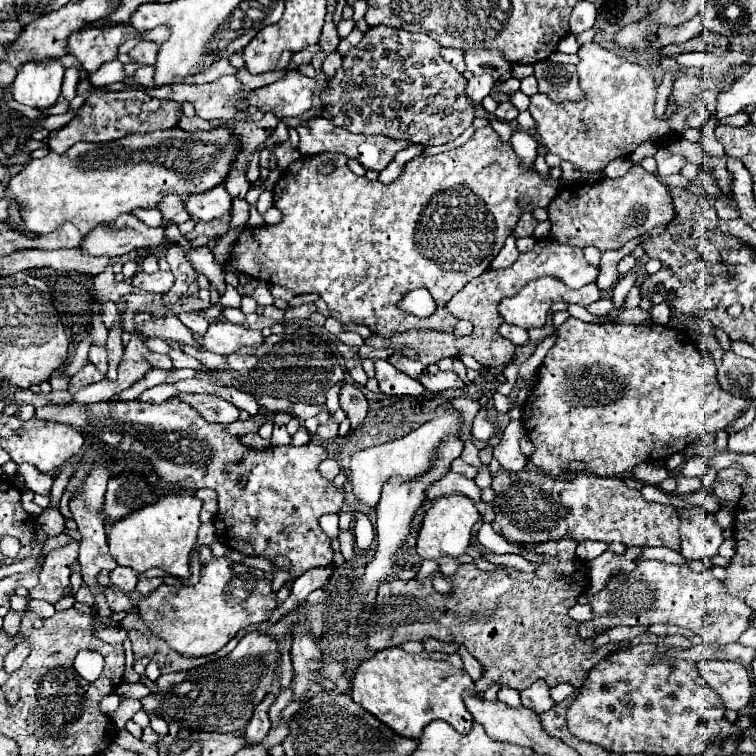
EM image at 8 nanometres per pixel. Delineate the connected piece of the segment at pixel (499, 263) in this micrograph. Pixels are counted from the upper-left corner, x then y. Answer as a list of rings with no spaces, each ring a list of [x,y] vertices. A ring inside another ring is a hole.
[[[511,234],[511,236],[507,238],[505,246],[501,248],[501,252],[499,252],[499,254],[493,258],[491,268],[493,268],[493,270],[507,268],[507,266],[511,266],[511,264],[517,260],[517,256],[519,256],[519,250],[517,250],[517,246],[515,246],[515,236]]]

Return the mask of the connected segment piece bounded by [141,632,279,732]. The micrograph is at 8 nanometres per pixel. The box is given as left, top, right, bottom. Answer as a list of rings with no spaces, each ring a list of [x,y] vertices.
[[[249,632],[239,640],[233,652],[213,660],[213,664],[199,666],[197,670],[163,674],[155,680],[157,692],[145,696],[143,710],[165,718],[167,724],[177,724],[187,730],[205,732],[235,732],[245,730],[253,708],[265,698],[275,668],[277,668],[277,644],[263,632]]]

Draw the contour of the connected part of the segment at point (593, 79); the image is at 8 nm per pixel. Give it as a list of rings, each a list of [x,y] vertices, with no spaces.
[[[591,42],[579,48],[579,86],[585,92],[581,102],[553,102],[547,94],[533,94],[529,112],[535,120],[535,130],[541,144],[551,152],[571,162],[581,172],[601,172],[609,162],[627,158],[641,142],[665,144],[667,140],[681,138],[687,126],[687,116],[693,112],[693,104],[701,98],[703,70],[679,74],[669,94],[667,104],[675,108],[671,116],[655,114],[655,98],[659,84],[653,74],[639,64],[633,64],[611,50]]]

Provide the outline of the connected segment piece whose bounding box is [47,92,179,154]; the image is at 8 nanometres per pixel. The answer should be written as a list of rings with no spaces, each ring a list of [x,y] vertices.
[[[93,92],[77,110],[75,118],[49,134],[49,148],[53,152],[67,152],[77,142],[111,142],[129,134],[149,134],[177,124],[179,104],[171,100],[157,100],[145,92]]]

